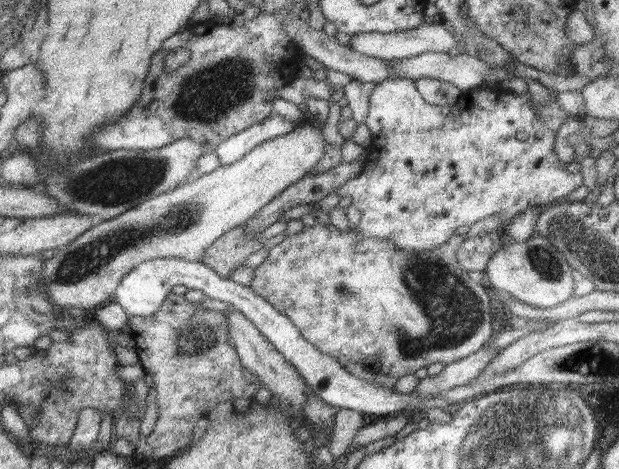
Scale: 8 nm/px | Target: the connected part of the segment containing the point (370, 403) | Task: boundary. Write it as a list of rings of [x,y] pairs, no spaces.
[[[169,257],[141,262],[121,277],[112,300],[121,306],[128,317],[151,317],[159,310],[164,298],[175,285],[200,290],[206,298],[227,302],[234,311],[240,312],[253,323],[253,326],[277,349],[277,352],[293,365],[312,394],[328,405],[339,409],[356,410],[363,414],[385,416],[405,408],[409,409],[407,404],[413,406],[417,402],[425,402],[428,399],[412,393],[399,394],[394,389],[381,387],[366,378],[361,376],[358,378],[355,374],[345,371],[332,356],[319,352],[309,344],[287,316],[281,314],[262,296],[255,294],[250,286],[243,286],[227,277],[219,276],[201,261],[189,262]]]

